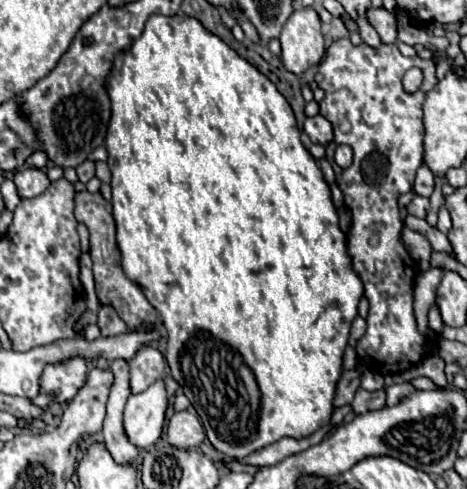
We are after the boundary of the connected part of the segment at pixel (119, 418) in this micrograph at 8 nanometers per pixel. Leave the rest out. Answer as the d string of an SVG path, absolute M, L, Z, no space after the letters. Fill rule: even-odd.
M114 359L110 363L110 369L114 373L114 385L108 399L108 413L104 419L104 443L112 457L118 463L134 463L138 457L138 447L128 441L128 435L124 433L124 405L130 397L130 385L128 385L128 373L130 365L124 359Z

